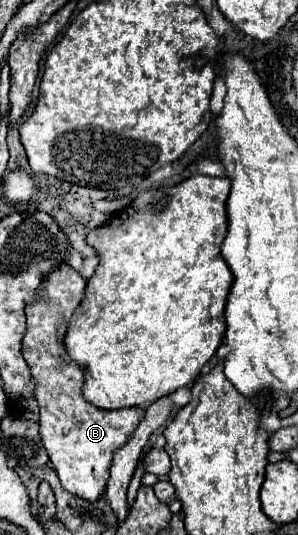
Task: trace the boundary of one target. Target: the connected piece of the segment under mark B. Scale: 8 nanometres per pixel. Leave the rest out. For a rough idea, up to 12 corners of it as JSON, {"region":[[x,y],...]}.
{"region":[[67,263],[25,305],[23,357],[61,485],[97,501],[143,409],[95,409],[63,347],[85,279]]}

